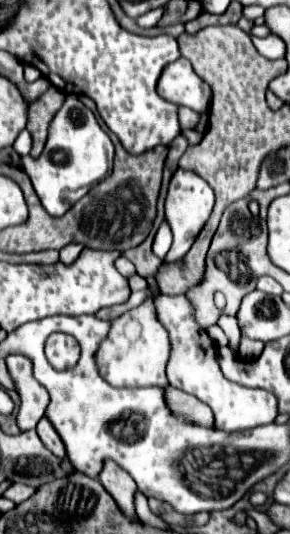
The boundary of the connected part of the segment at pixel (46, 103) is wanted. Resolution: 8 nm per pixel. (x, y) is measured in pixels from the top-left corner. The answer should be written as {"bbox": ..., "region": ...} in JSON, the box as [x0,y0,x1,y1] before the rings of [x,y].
{"bbox":[26,86,64,154],"region":[[[50,86],[48,92],[44,92],[44,96],[40,96],[40,100],[34,100],[28,106],[26,130],[32,136],[32,154],[42,152],[42,148],[46,144],[46,136],[48,136],[48,124],[52,122],[54,114],[62,106],[62,102],[64,102],[64,94],[56,86]]]}

